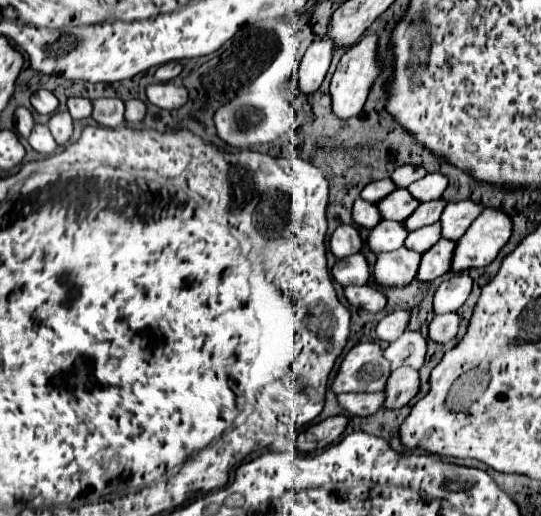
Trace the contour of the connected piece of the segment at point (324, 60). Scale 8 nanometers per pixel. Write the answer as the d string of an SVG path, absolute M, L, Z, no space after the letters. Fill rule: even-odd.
M329 35L319 37L313 41L299 65L299 89L301 93L313 93L319 89L321 81L325 79L325 73L331 63L331 53L333 53L333 39Z

